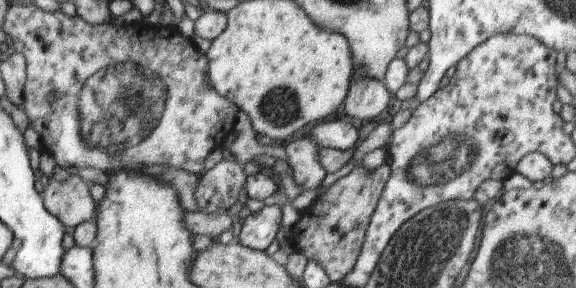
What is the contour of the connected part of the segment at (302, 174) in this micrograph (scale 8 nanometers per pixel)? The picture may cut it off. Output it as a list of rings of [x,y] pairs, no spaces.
[[[309,136],[291,141],[284,148],[289,174],[302,191],[319,188],[326,174],[319,162],[320,148]]]

